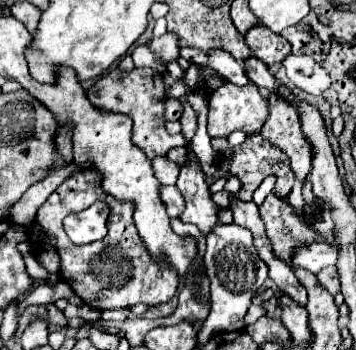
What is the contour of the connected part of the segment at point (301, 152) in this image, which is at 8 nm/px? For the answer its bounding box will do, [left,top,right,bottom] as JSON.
[261,93,313,183]

